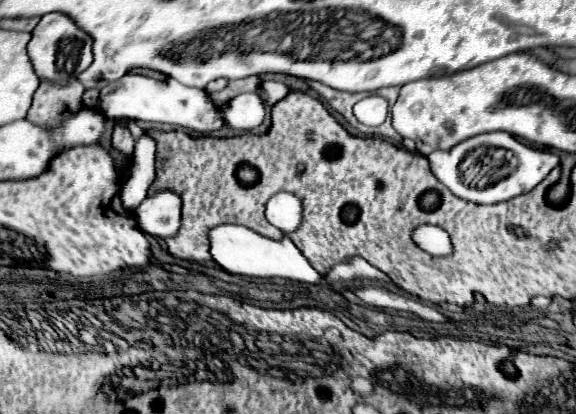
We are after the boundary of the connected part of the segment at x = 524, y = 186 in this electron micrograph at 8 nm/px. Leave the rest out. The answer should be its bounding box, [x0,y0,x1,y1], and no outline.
[428,131,560,205]

